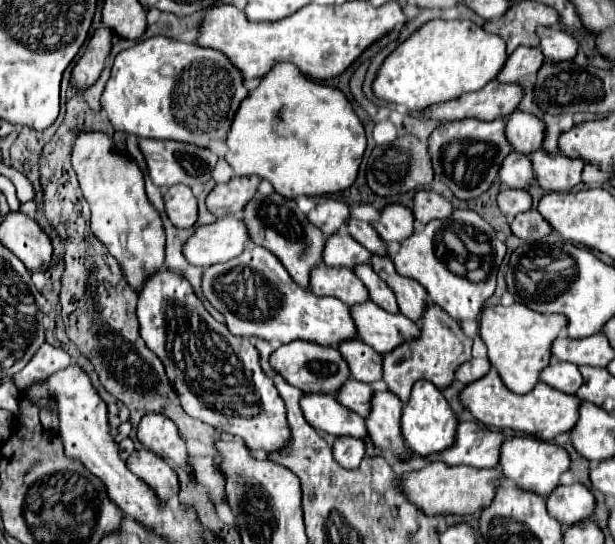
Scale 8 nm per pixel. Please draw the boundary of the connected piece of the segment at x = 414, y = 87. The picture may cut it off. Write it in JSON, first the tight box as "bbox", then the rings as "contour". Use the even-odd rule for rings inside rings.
{"bbox":[371,19,507,111],"contour":[[[431,19],[431,21],[423,23],[415,33],[411,33],[403,43],[399,43],[397,49],[389,57],[385,57],[385,61],[381,63],[371,87],[373,87],[373,95],[377,99],[409,107],[407,111],[413,111],[413,109],[419,111],[419,109],[425,109],[433,103],[455,99],[461,93],[481,89],[483,85],[487,85],[489,81],[495,79],[495,75],[499,73],[499,69],[503,67],[505,61],[507,61],[505,43],[499,35],[485,33],[473,21]]]}

